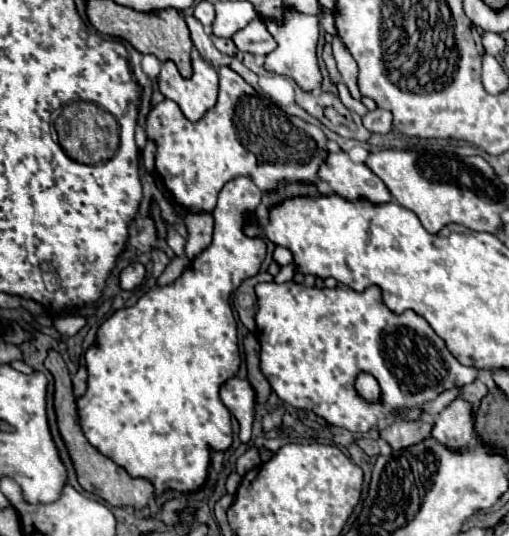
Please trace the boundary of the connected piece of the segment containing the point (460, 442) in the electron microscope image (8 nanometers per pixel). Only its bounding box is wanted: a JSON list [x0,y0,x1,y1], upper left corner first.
[433,398,475,450]

